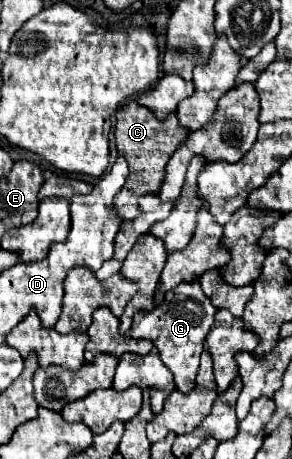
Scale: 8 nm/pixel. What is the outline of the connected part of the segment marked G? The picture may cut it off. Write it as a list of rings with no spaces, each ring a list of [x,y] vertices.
[[[199,277],[191,281],[179,283],[173,291],[165,295],[161,305],[157,305],[153,311],[137,311],[133,315],[133,327],[131,337],[135,339],[151,339],[155,347],[159,349],[161,361],[167,365],[167,369],[175,377],[175,387],[183,393],[193,391],[195,377],[199,369],[199,355],[203,351],[205,335],[209,333],[213,321],[215,321],[217,309],[209,301],[209,297],[201,291]]]

